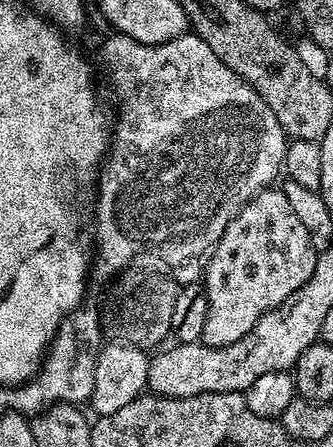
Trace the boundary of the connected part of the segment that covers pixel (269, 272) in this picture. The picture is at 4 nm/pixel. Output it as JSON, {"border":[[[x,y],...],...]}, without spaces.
{"border":[[[264,189],[254,195],[229,221],[225,233],[219,238],[215,250],[211,252],[205,272],[205,286],[209,313],[205,317],[205,329],[202,342],[208,347],[224,347],[233,345],[233,341],[241,341],[245,333],[261,321],[267,311],[273,310],[277,305],[286,301],[293,292],[301,289],[313,277],[317,247],[314,247],[313,236],[307,231],[300,218],[293,213],[293,208],[286,201],[282,189]]]}

